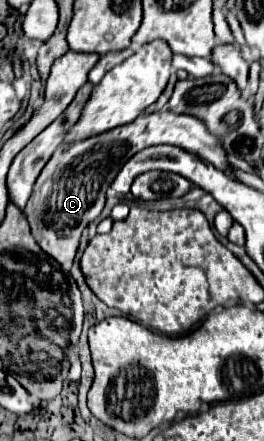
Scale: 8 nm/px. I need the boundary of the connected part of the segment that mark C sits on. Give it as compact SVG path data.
M170 111L142 115L122 129L102 133L102 137L90 137L90 141L80 141L78 145L66 149L66 153L62 153L62 149L56 149L42 169L34 191L24 207L24 213L28 215L32 227L32 235L42 251L64 267L72 265L80 235L86 225L102 213L106 189L114 181L116 173L132 155L152 145L176 145L212 165L218 165L218 169L222 171L226 171L228 167L224 149L216 145L216 137L208 133L206 125L200 119L190 115L176 115Z

